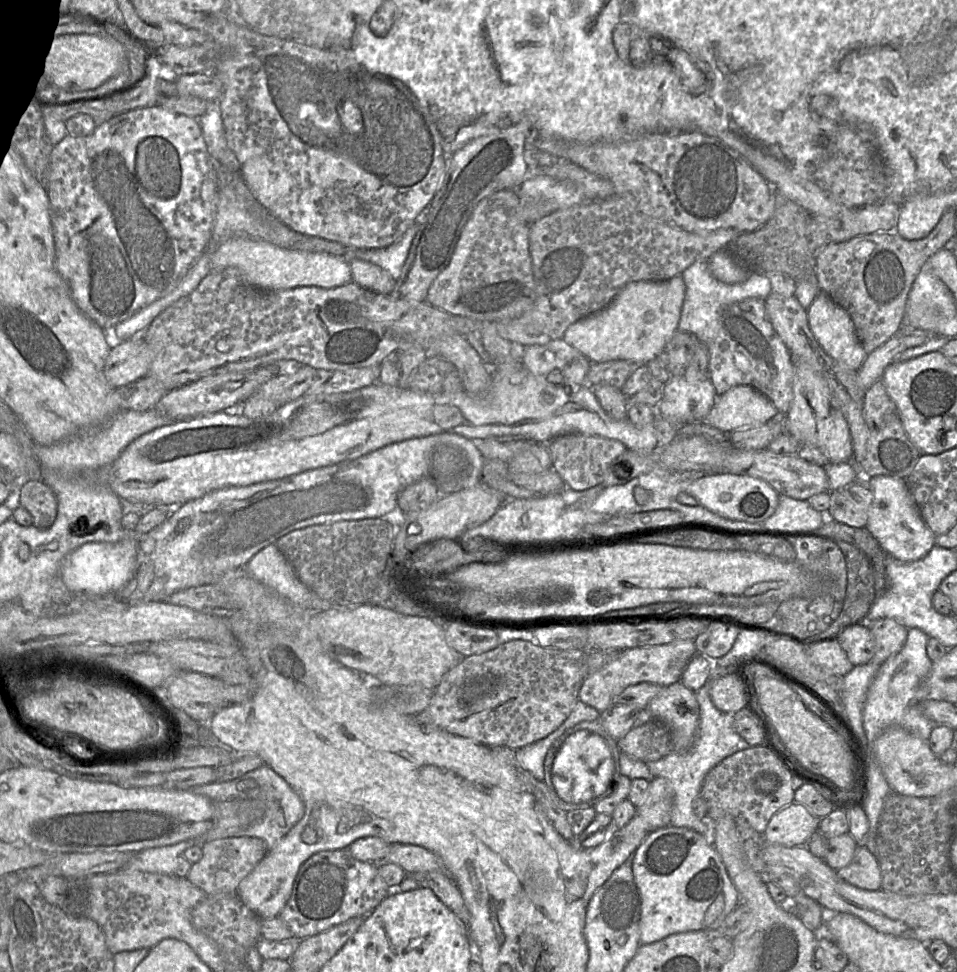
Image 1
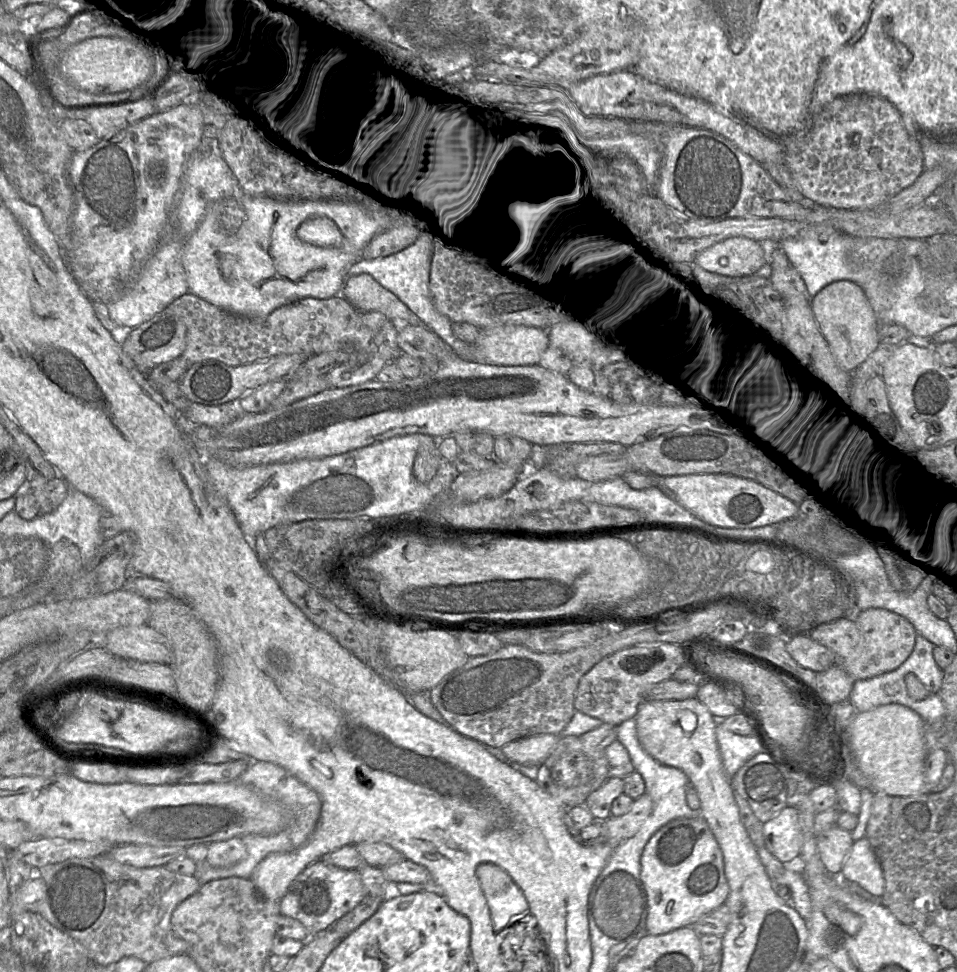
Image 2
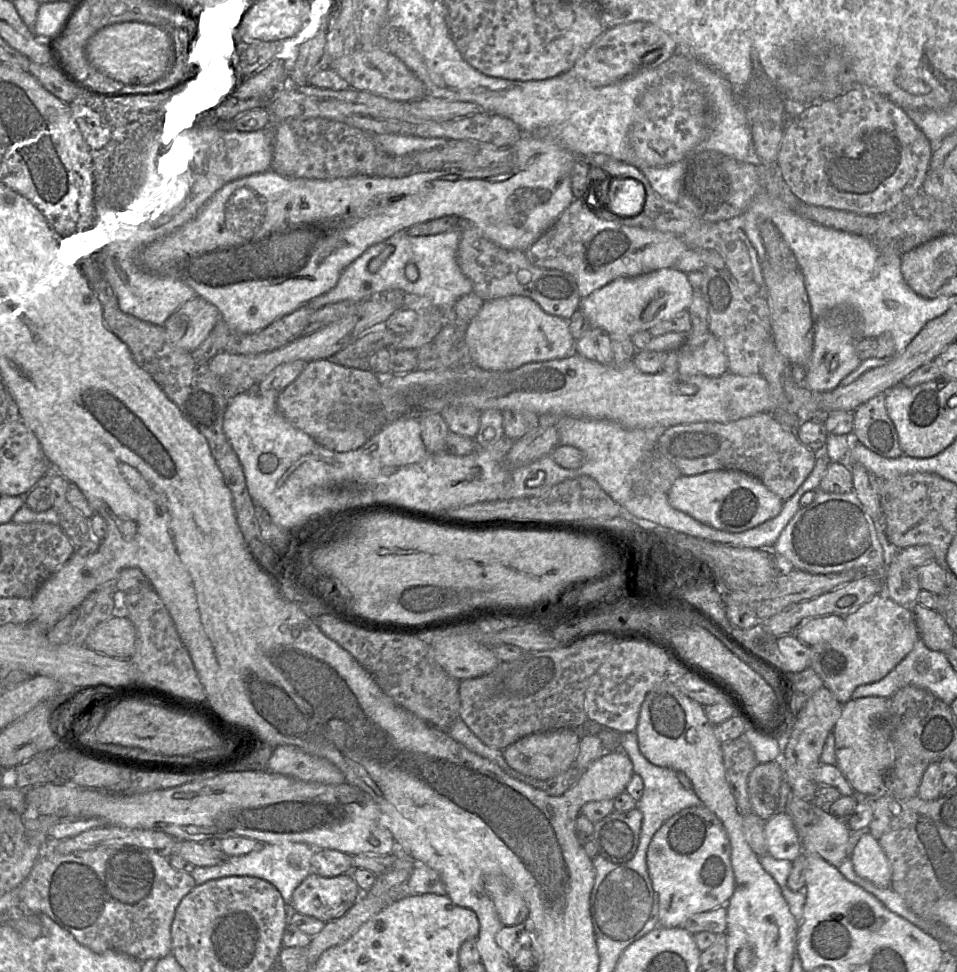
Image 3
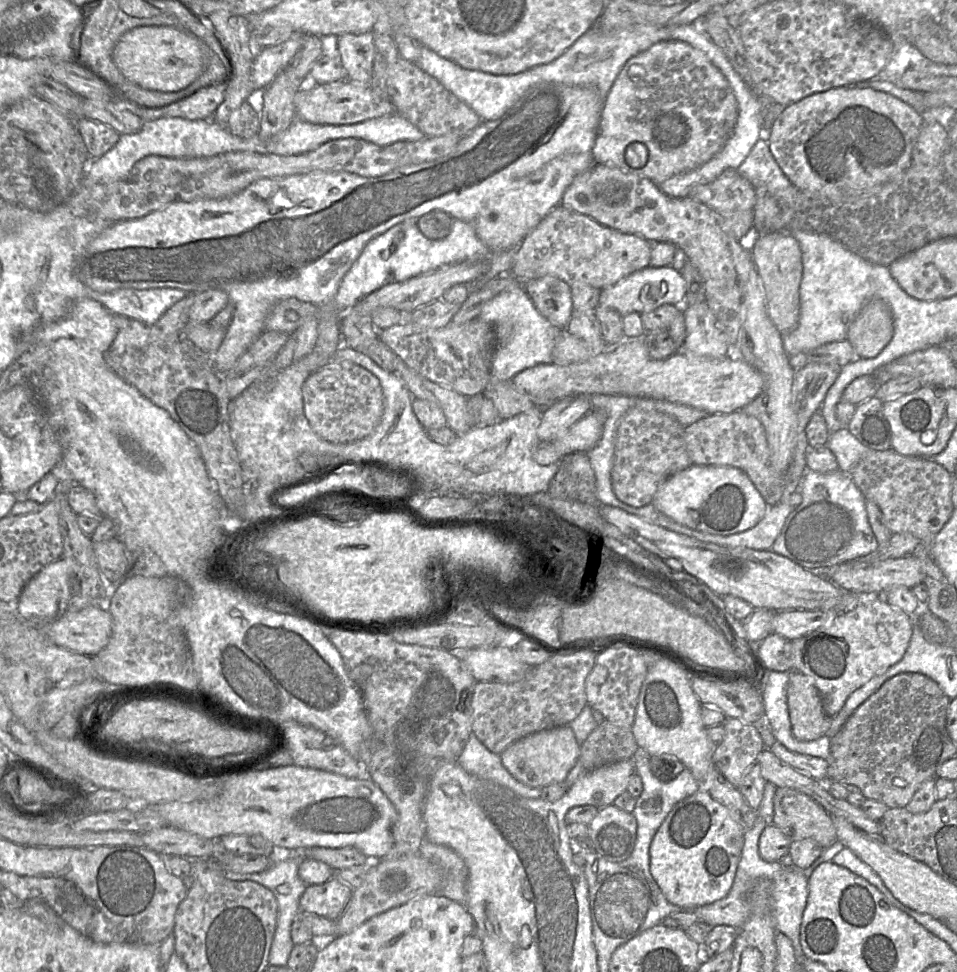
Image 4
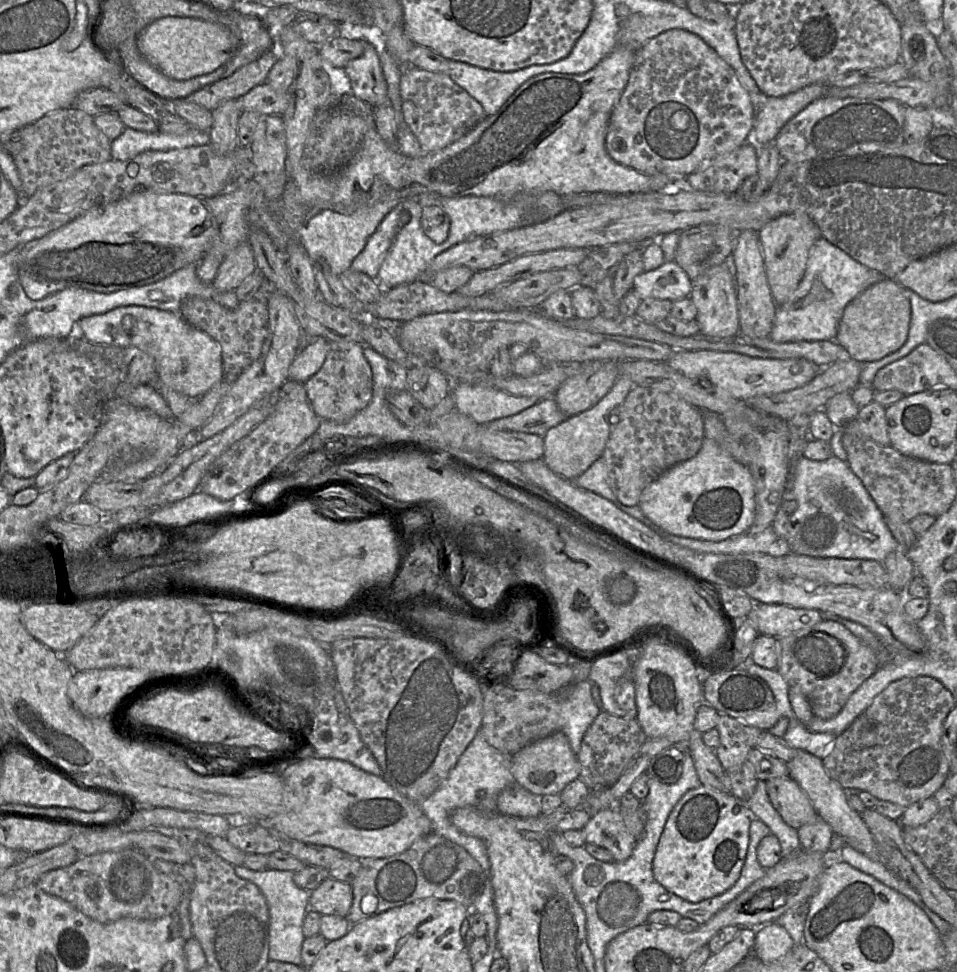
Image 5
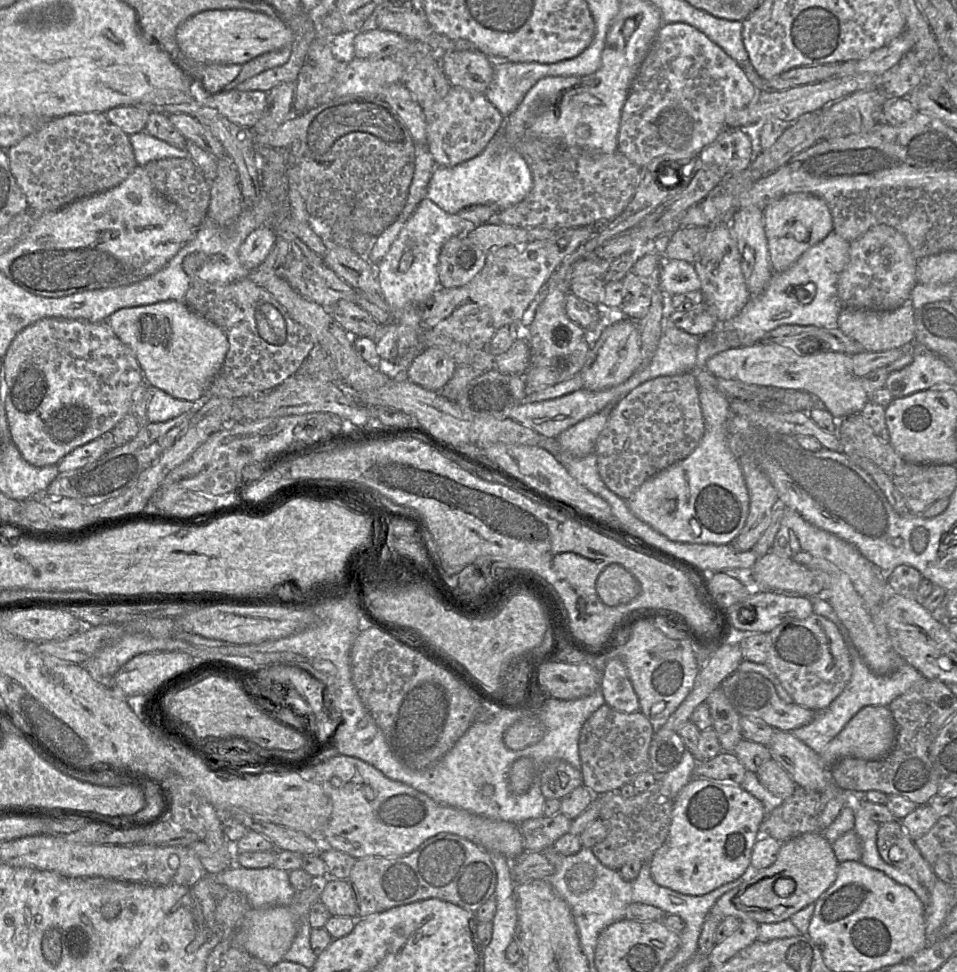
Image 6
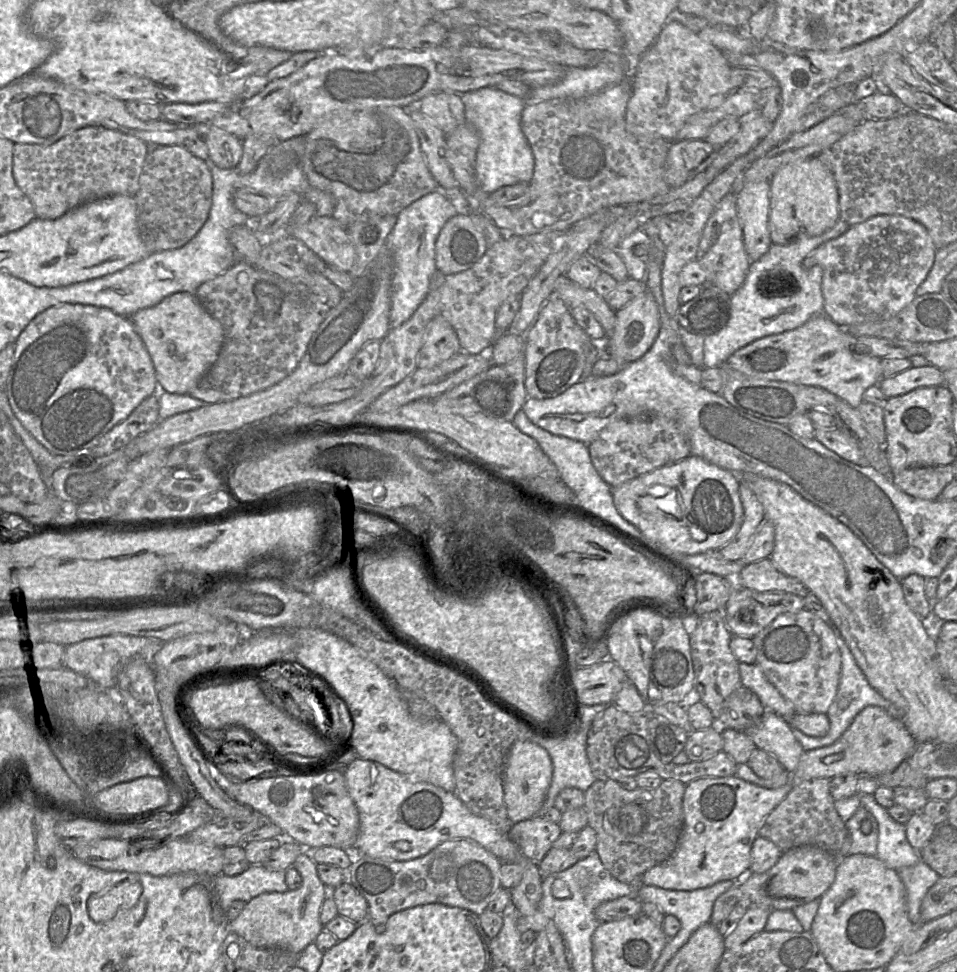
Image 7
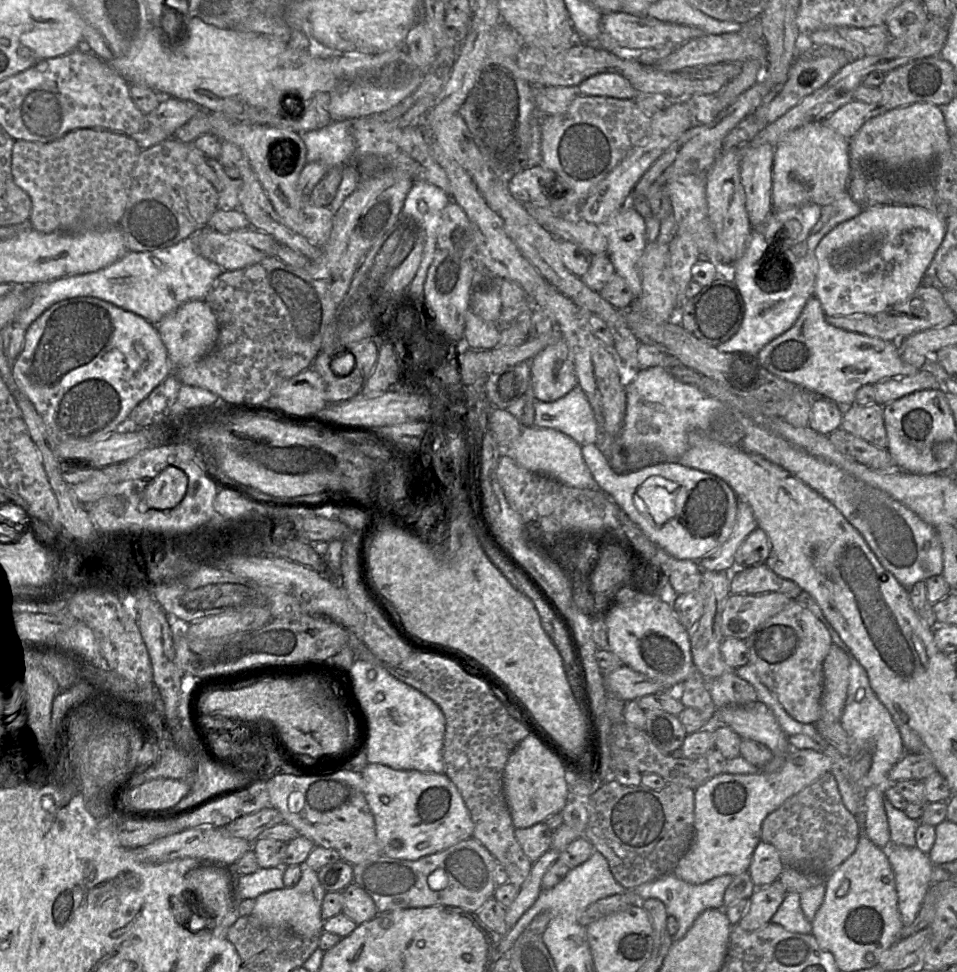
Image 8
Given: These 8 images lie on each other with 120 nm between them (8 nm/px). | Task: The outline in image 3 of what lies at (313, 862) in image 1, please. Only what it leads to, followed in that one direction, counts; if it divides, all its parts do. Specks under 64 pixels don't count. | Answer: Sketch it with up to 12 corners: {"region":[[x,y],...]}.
{"region":[[310,873],[289,908],[327,923],[360,896],[351,873]]}

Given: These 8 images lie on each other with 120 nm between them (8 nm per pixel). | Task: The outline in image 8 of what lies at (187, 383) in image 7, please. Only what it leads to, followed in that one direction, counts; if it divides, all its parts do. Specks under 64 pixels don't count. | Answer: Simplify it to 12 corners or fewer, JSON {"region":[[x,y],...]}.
{"region":[[205,300],[155,326],[173,372],[207,355],[219,331]]}

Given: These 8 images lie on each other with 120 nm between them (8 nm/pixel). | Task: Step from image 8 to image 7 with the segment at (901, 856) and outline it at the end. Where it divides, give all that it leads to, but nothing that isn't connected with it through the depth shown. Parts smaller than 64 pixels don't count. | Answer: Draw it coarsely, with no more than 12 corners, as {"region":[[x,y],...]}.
{"region":[[921,860],[901,868],[909,919],[922,923],[922,900],[940,876]]}

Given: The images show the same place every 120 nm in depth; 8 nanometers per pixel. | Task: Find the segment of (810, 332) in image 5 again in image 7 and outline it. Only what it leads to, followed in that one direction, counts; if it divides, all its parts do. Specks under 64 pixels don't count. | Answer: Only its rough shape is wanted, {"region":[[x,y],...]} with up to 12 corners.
{"region":[[848,230],[771,244],[704,338],[703,367],[823,313],[822,267],[803,261]]}

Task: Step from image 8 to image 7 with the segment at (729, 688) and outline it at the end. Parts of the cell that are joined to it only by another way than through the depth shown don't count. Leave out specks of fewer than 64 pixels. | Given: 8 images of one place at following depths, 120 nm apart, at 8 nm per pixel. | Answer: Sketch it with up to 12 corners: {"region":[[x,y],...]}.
{"region":[[741,685],[723,702],[711,727],[746,731],[765,710]]}

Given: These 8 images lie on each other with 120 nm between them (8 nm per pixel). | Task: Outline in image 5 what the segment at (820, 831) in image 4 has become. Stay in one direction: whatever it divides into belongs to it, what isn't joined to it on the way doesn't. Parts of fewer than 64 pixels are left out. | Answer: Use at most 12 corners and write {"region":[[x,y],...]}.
{"region":[[790,776],[765,782],[771,804],[798,830],[819,818]]}

